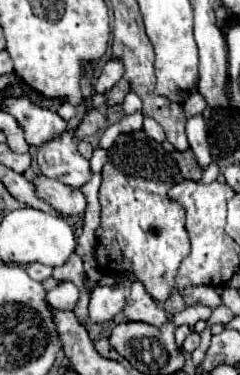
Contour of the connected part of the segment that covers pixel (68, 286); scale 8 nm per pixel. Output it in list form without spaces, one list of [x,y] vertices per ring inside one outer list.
[[[60,282],[56,288],[52,288],[46,296],[48,304],[58,310],[72,310],[78,300],[78,288],[72,282]]]

